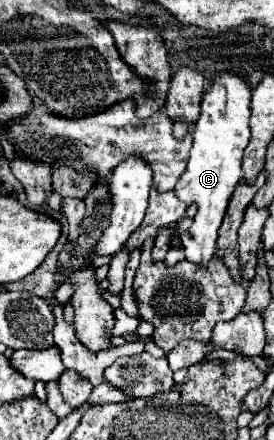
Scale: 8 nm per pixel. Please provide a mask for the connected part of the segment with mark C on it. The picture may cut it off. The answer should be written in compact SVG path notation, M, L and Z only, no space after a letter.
M221 72L205 92L205 98L201 102L201 118L197 120L193 128L193 148L191 158L181 174L179 182L175 184L175 194L179 200L187 205L197 204L199 212L193 220L193 226L181 236L185 256L189 262L195 264L207 264L209 258L217 250L217 230L223 222L229 198L233 196L241 174L241 158L243 150L249 144L249 110L251 104L251 86L237 74Z

